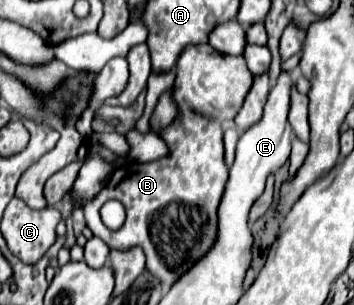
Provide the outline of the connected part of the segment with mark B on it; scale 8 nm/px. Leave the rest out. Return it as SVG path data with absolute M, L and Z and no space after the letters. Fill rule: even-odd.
M210 44L188 46L176 64L174 100L178 104L178 116L160 134L168 144L168 156L146 164L126 162L118 172L114 170L106 188L96 196L96 202L84 208L86 224L92 234L114 250L124 252L140 246L146 254L148 272L158 278L164 288L172 288L216 242L218 206L228 184L220 124L222 120L234 120L252 82L254 76L248 72L244 58L220 56ZM112 198L120 200L126 208L126 222L120 230L110 230L100 222L100 208Z

